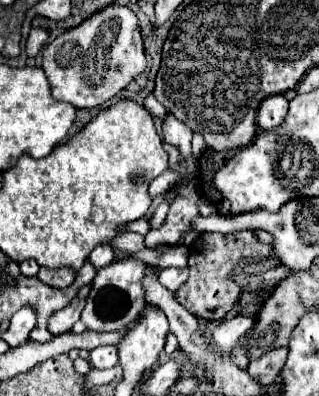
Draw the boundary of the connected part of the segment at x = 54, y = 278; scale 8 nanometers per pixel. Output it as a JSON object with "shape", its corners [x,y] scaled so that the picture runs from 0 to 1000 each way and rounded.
{"shape":[[[125,674],[113,699],[125,699],[132,715],[144,715],[157,725],[201,730],[201,725],[213,725],[232,710],[238,684],[226,684],[226,679],[144,679],[144,674]]]}

